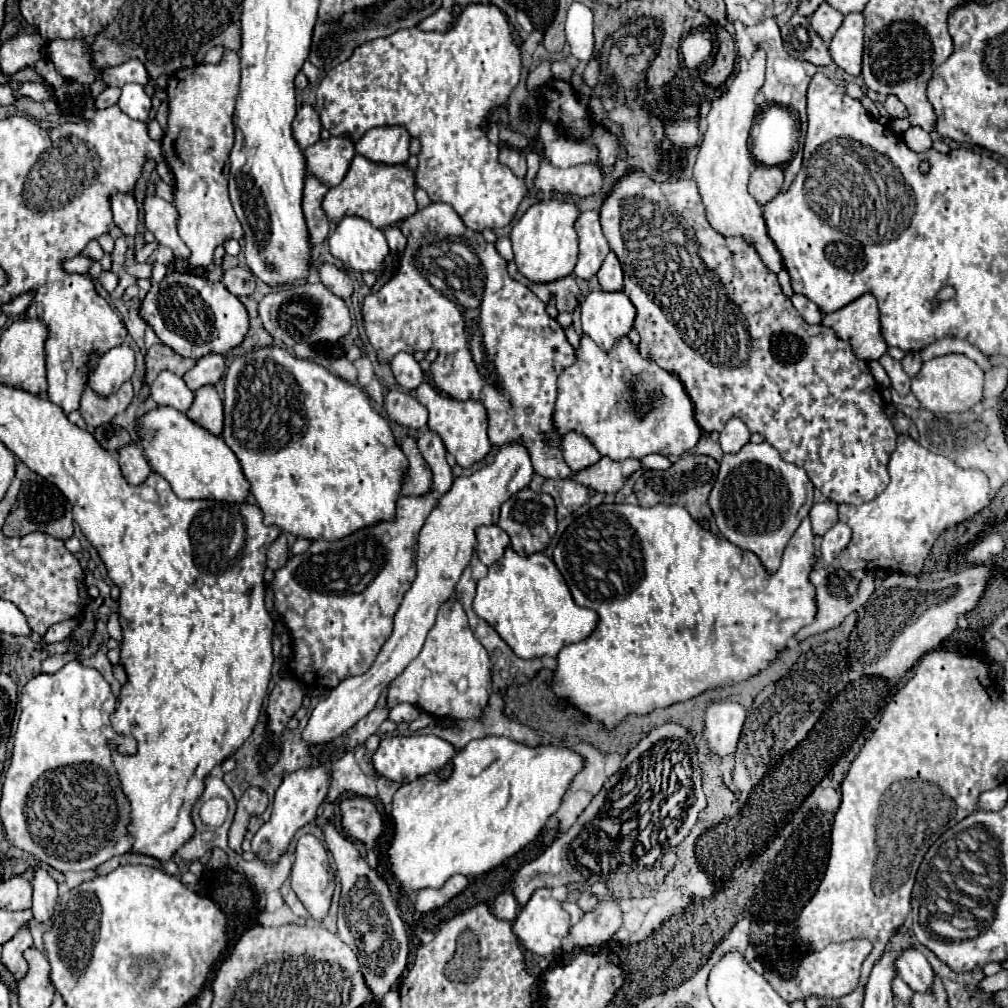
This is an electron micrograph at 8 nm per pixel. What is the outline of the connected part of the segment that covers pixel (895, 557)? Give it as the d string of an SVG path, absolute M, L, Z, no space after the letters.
M901 434L897 438L897 448L889 458L889 470L891 470L891 482L887 490L879 494L875 500L861 506L839 504L839 520L853 530L849 546L839 554L839 564L845 572L855 572L857 568L867 570L867 566L873 564L875 568L889 568L901 574L915 576L923 568L935 540L943 530L971 518L989 504L989 482L983 472L959 468L955 466L953 460L929 452L907 434Z

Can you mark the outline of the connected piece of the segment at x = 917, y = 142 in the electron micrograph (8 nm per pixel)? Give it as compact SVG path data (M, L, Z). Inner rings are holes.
M909 128L905 134L903 134L903 140L905 144L913 150L913 152L927 152L931 148L931 138L929 134L923 130L923 128Z

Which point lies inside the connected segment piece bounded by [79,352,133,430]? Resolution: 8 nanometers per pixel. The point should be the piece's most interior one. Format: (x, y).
(96, 410)

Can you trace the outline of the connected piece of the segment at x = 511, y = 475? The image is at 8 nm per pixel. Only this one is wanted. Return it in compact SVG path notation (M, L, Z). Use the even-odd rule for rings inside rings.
M513 440L501 446L491 464L473 472L471 476L455 478L451 490L439 498L437 508L425 520L417 540L417 576L411 588L405 592L403 602L393 618L393 632L381 646L371 668L361 676L345 678L331 694L315 706L309 716L307 728L303 730L303 740L311 744L325 744L345 734L363 716L367 716L381 692L405 670L405 666L421 652L429 628L435 624L437 610L455 592L463 570L469 564L475 546L475 528L481 524L497 524L499 508L505 500L515 496L519 490L527 488L533 480L533 464L527 448L521 440Z

